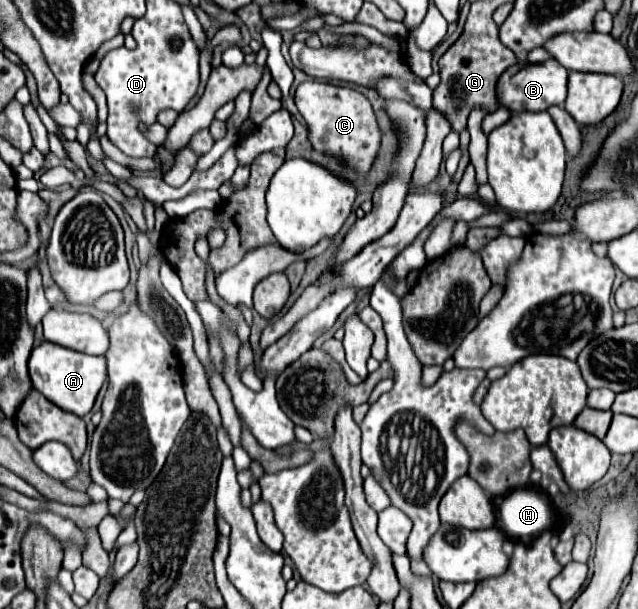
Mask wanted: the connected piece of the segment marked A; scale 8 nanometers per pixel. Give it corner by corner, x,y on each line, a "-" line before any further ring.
43,341
39,347
31,351
29,357
29,377
33,387
45,395
57,407
75,413
79,417
87,415
101,391
103,383
107,381
107,363
105,357
93,357
87,353
77,353
73,349
65,349
57,343

